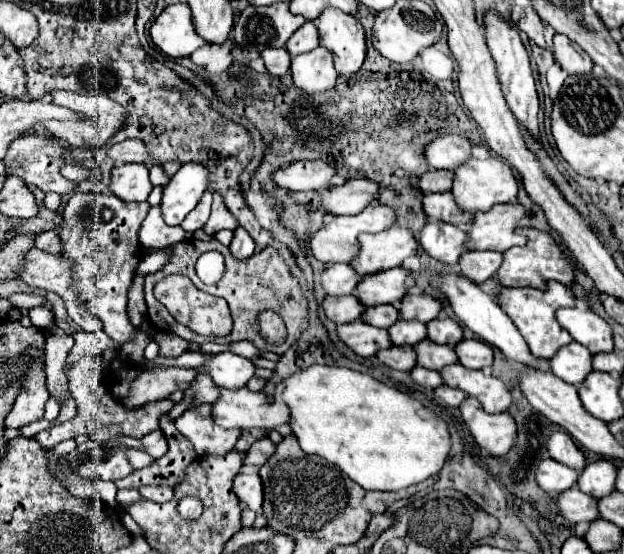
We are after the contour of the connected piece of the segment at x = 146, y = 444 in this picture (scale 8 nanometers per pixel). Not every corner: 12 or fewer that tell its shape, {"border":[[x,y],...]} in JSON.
{"border":[[161,430],[143,436],[141,444],[151,458],[167,452]]}

